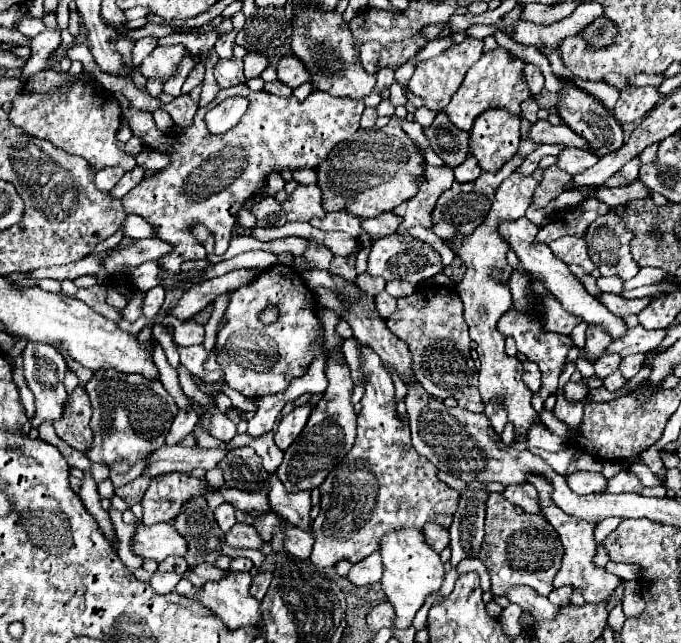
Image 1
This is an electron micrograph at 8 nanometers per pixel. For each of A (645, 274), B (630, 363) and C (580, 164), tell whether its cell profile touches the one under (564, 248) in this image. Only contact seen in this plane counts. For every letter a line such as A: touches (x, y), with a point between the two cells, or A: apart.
A: apart
B: apart
C: apart

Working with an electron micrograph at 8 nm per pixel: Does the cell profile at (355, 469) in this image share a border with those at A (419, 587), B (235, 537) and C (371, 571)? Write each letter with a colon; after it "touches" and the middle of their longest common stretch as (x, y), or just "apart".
A: touches (397, 530)
B: apart
C: touches (366, 557)

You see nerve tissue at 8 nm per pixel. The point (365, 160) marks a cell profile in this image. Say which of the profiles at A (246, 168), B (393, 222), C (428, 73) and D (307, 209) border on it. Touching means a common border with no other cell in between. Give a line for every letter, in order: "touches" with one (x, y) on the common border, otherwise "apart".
A: touches (336, 144)
B: touches (378, 214)
C: apart
D: touches (323, 197)

